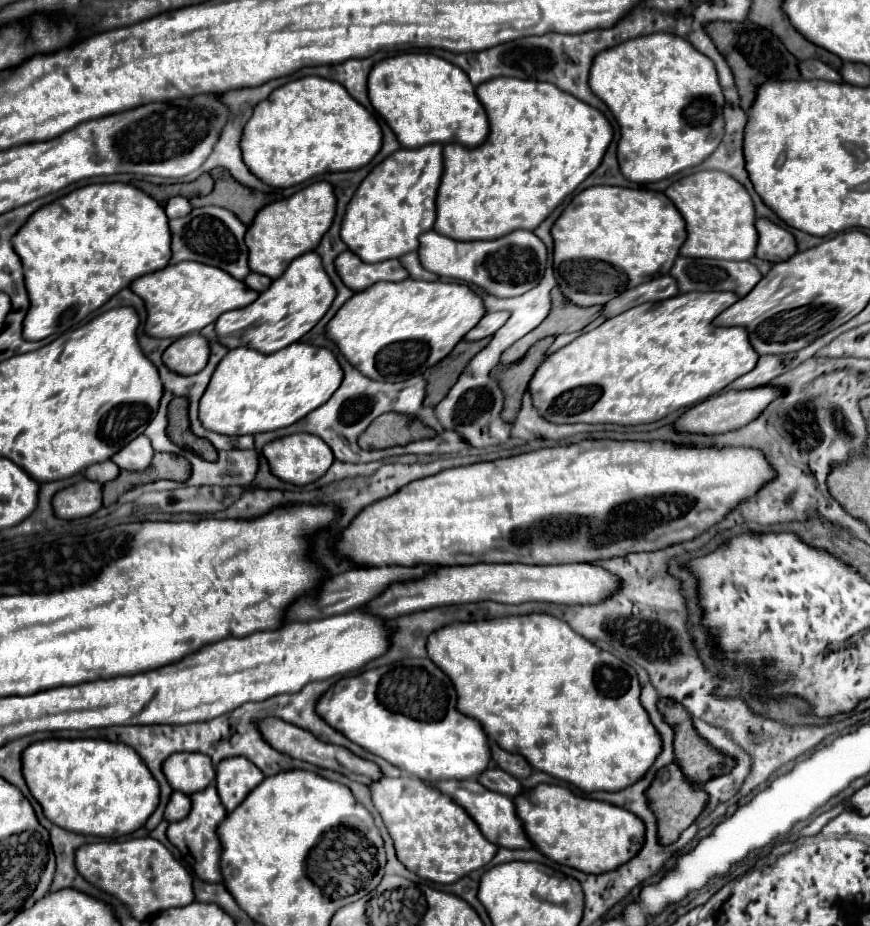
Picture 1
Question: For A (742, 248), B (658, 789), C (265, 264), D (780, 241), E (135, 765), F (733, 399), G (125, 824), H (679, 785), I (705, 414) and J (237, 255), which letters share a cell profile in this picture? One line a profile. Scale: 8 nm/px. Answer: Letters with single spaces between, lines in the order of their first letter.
A
B H
C
D
E G
F I
J

